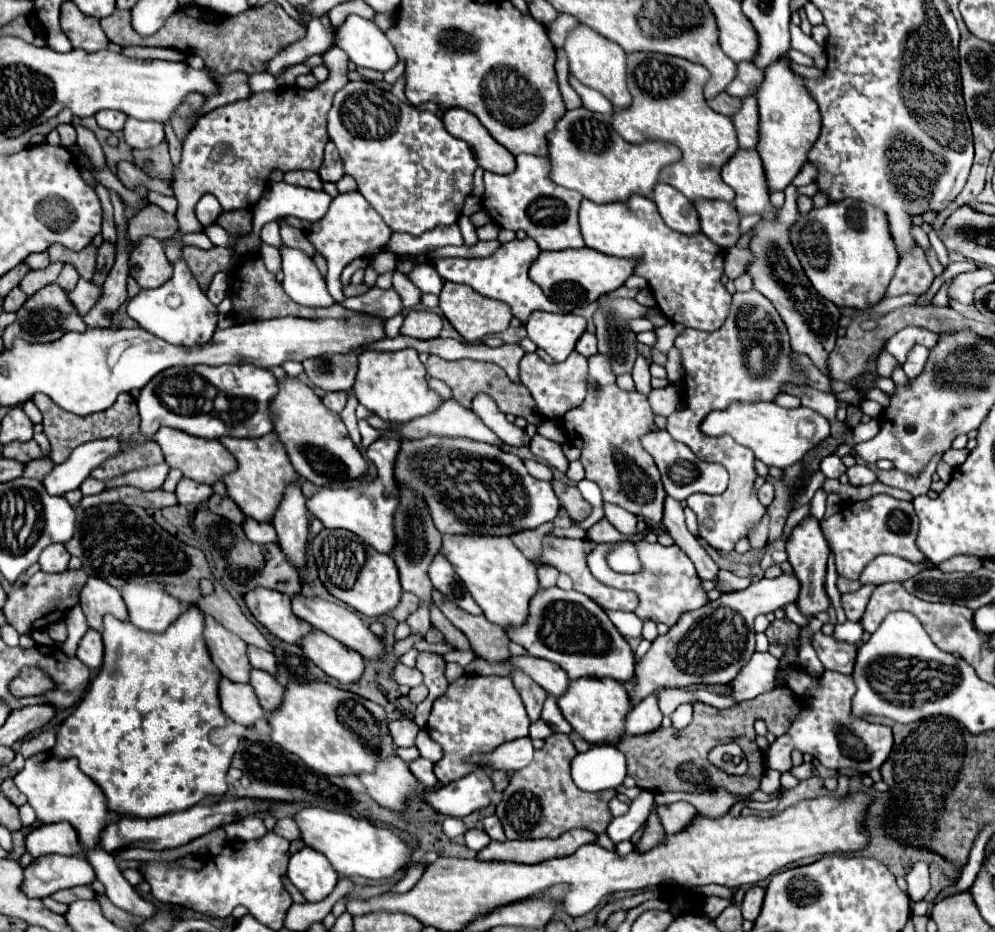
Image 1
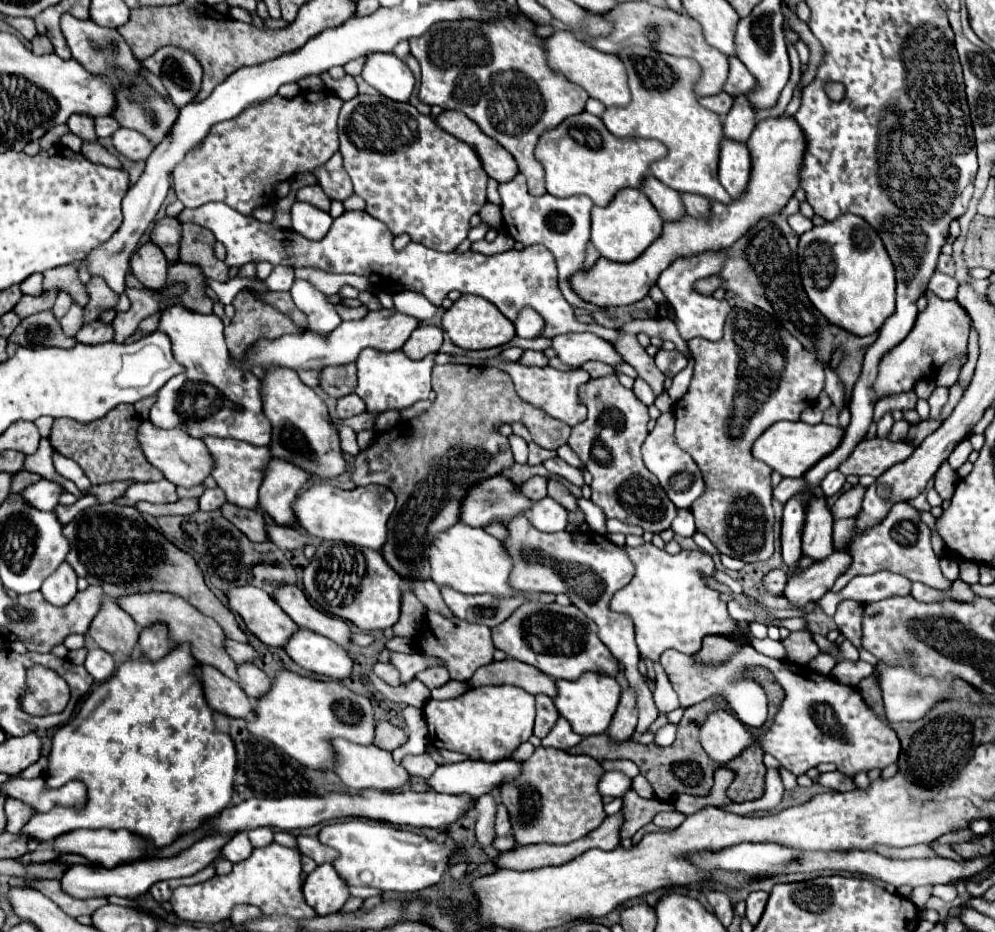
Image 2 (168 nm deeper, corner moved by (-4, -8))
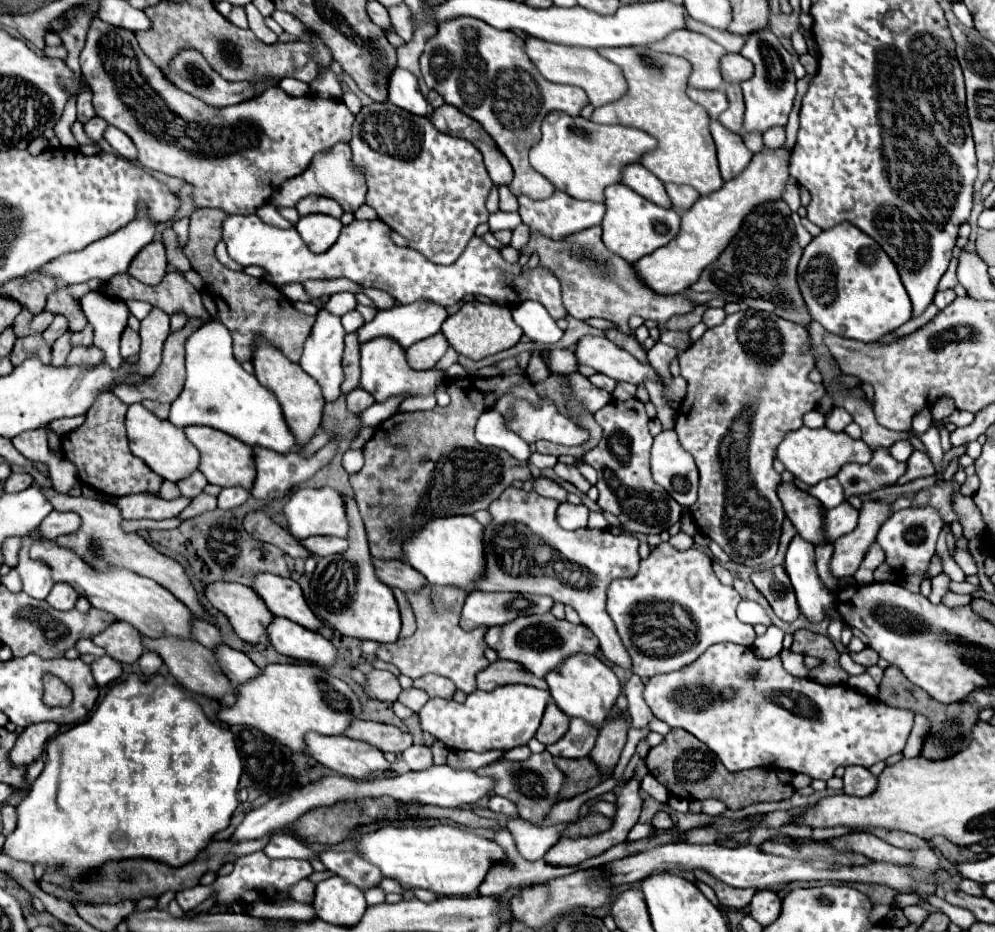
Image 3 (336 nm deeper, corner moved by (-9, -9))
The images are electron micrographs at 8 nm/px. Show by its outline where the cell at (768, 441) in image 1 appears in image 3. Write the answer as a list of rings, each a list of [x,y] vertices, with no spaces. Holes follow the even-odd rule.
[[[800,427],[798,431],[792,431],[784,437],[784,441],[778,445],[776,455],[794,477],[800,477],[806,485],[816,485],[822,479],[836,477],[846,463],[868,463],[872,459],[872,449],[864,441],[856,441],[846,433],[834,433],[826,427]]]

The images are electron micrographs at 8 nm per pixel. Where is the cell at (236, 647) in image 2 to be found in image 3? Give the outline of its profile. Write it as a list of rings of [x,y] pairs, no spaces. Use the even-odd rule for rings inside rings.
[[[192,619],[192,635],[196,635],[196,641],[208,649],[214,649],[216,645],[222,643],[220,631],[212,623],[202,619]]]

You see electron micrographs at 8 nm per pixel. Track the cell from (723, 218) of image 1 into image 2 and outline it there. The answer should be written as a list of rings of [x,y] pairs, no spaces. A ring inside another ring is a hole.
[[[681,194],[687,214],[693,218],[709,218],[709,200],[699,194]]]

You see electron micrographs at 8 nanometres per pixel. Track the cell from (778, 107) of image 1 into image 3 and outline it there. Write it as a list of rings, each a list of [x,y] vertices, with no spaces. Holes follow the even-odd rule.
[[[764,147],[762,153],[752,157],[746,171],[742,171],[736,179],[726,181],[720,191],[700,197],[682,215],[680,233],[676,235],[676,239],[672,239],[672,243],[668,243],[666,247],[658,249],[652,255],[634,263],[640,279],[650,289],[654,289],[656,293],[662,293],[662,295],[686,291],[692,283],[696,283],[700,271],[704,271],[704,267],[708,267],[708,263],[718,259],[718,255],[724,251],[724,247],[736,235],[736,229],[742,225],[744,217],[756,205],[760,205],[764,201],[778,201],[782,197],[784,185],[790,179],[788,165],[790,165],[790,153],[784,147],[776,149],[776,151],[770,151]]]

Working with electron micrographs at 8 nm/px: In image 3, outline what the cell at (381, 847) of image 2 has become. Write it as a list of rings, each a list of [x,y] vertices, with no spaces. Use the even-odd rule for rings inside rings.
[[[386,825],[374,833],[364,833],[358,845],[360,857],[380,867],[384,877],[398,879],[402,885],[430,889],[438,895],[472,895],[486,879],[492,863],[512,867],[508,855],[492,839],[480,837],[470,829],[452,825]]]

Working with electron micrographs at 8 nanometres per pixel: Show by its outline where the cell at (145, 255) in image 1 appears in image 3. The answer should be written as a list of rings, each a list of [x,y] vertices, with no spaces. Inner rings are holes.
[[[160,241],[148,243],[130,263],[128,273],[146,285],[158,285],[166,275],[166,251]]]

